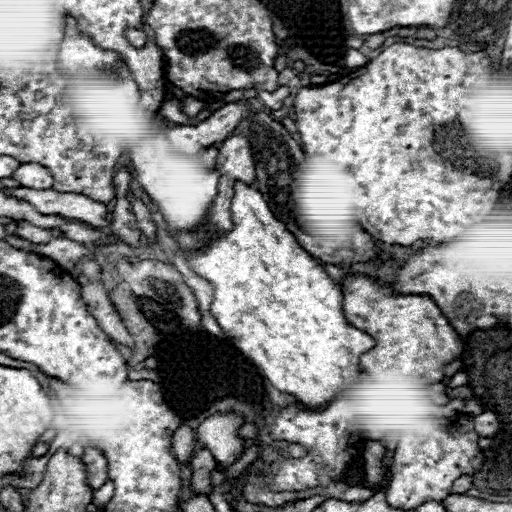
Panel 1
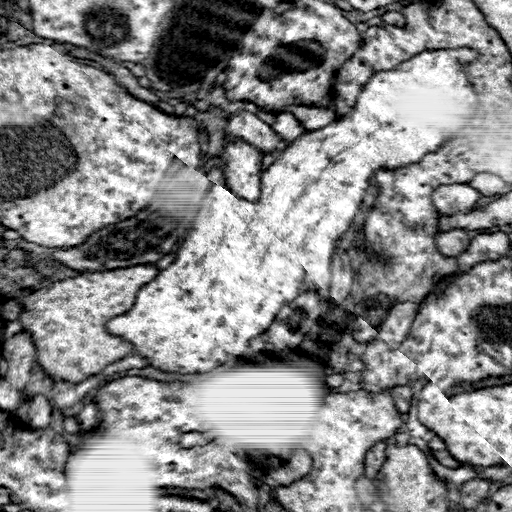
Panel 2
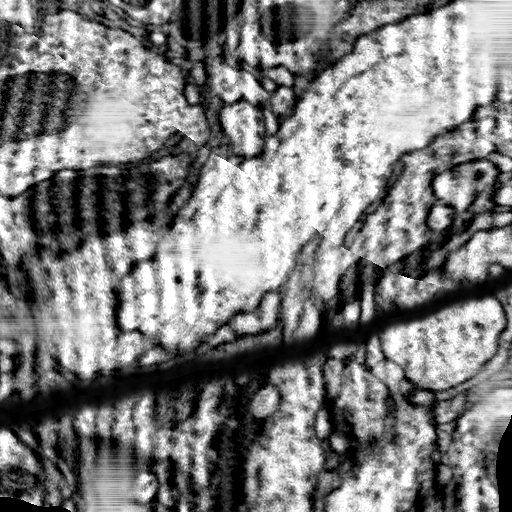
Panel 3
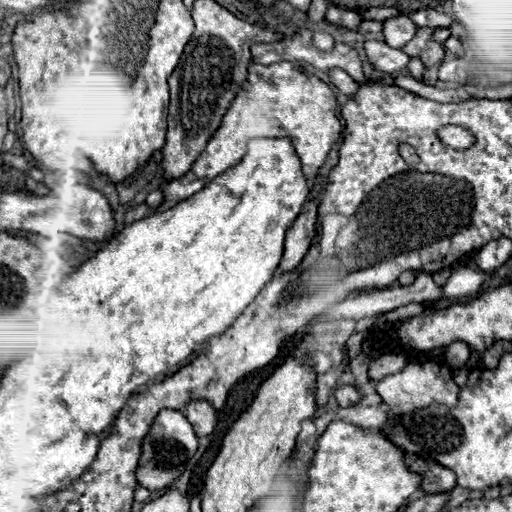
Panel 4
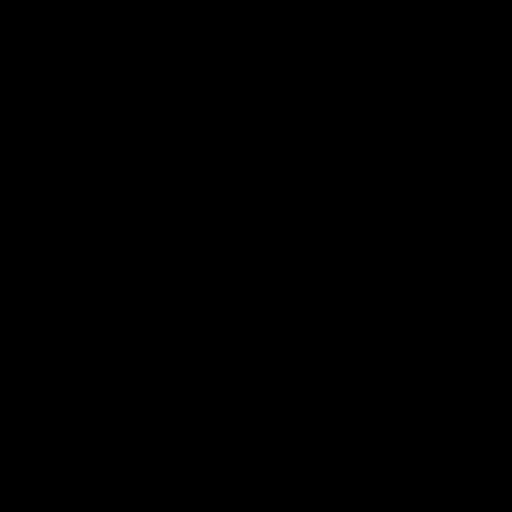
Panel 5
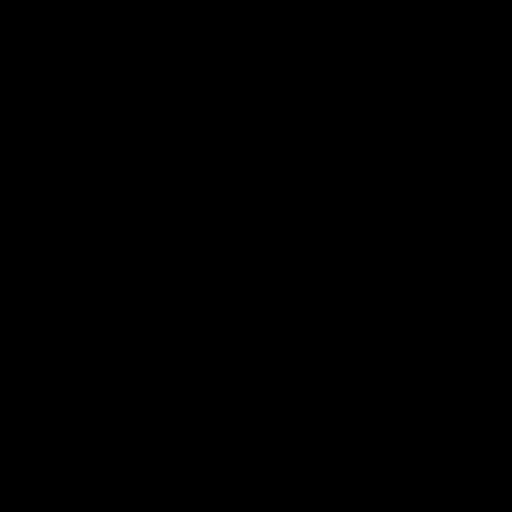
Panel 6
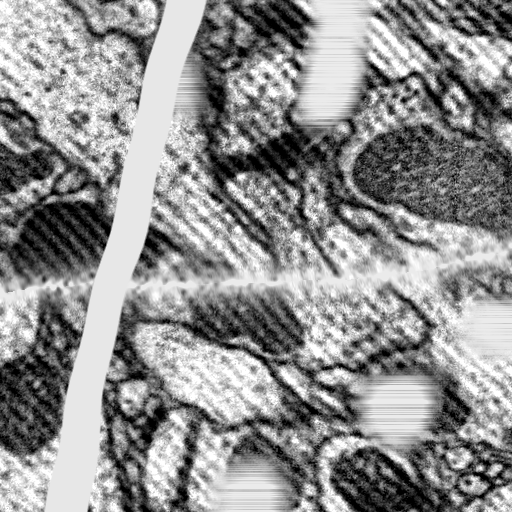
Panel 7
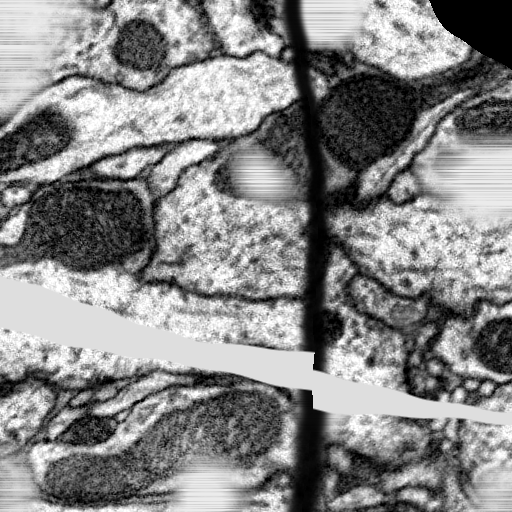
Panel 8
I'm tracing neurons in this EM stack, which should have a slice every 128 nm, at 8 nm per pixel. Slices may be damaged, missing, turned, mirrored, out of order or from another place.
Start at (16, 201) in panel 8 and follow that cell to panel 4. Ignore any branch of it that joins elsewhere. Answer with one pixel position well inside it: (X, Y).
(399, 31)

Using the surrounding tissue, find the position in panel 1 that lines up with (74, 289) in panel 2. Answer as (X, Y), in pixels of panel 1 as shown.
(401, 299)

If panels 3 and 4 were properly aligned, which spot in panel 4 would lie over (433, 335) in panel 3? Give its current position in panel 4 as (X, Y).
(352, 477)

